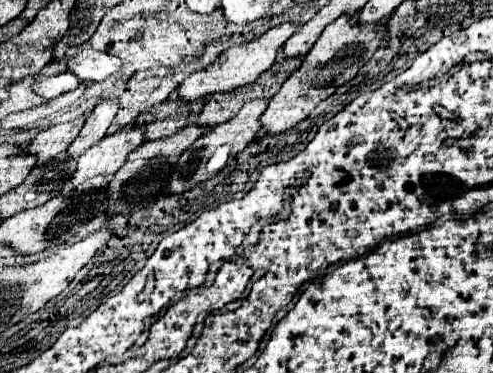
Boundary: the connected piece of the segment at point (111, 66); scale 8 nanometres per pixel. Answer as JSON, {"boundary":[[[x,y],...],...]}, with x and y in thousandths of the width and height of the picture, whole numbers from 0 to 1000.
{"boundary":[[[168,134],[136,161],[136,188],[148,193],[160,214],[205,220],[241,182],[245,182],[245,161],[205,134]]]}

